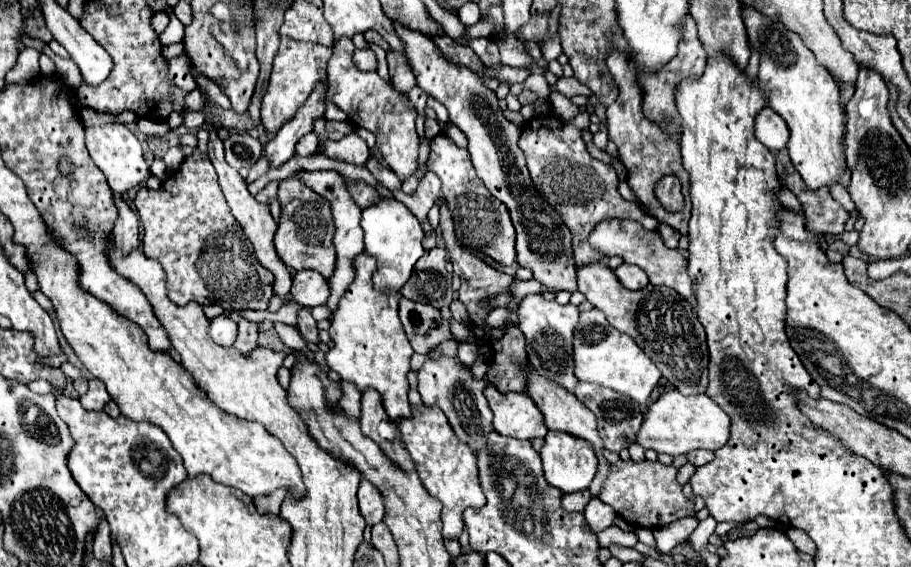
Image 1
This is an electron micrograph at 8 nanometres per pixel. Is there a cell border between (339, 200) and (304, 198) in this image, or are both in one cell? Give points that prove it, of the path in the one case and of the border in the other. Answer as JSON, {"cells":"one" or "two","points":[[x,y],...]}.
{"cells":"two","points":[[296,175],[297,179],[304,183],[304,186],[310,187],[310,190],[322,195],[322,198],[325,198],[330,203],[335,224],[333,240]]}

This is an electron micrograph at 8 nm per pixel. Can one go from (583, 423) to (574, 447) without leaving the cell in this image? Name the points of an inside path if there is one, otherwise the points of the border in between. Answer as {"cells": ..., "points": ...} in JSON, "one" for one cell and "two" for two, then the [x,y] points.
{"cells":"two","points":[[549,431],[567,432],[572,434],[572,436],[583,438],[583,441],[591,442],[599,464],[596,477],[592,480],[589,489]]}

